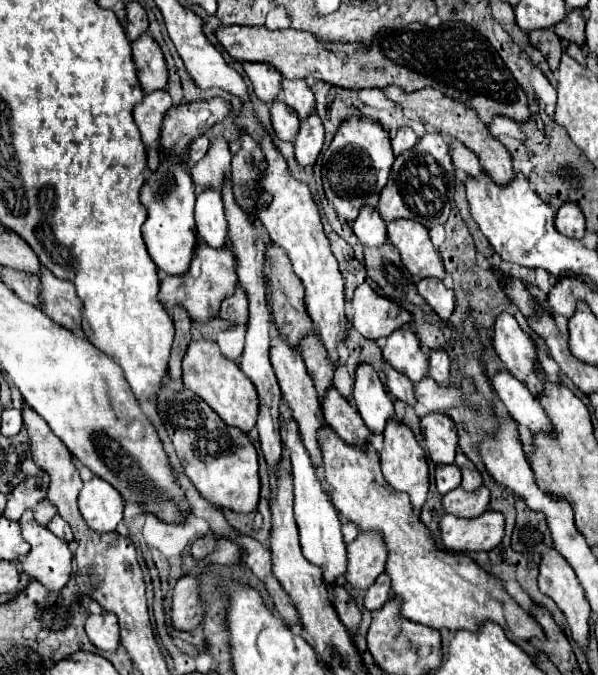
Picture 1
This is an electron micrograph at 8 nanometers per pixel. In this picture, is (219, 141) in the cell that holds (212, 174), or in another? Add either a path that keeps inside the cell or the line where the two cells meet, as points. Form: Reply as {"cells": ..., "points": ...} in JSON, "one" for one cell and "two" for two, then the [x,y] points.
{"cells":"one","points":[[216,159]]}

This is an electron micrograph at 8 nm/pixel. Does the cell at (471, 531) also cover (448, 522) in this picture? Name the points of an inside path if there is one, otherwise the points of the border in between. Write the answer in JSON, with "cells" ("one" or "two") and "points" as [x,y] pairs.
{"cells":"one","points":[[460,527]]}

